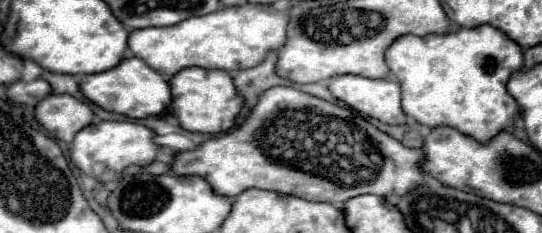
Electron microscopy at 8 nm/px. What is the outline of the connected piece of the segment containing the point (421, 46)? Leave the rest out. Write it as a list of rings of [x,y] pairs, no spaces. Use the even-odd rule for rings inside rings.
[[[481,25],[477,29],[459,27],[447,35],[429,35],[429,37],[399,37],[385,53],[385,61],[401,83],[403,91],[403,111],[411,115],[421,125],[431,129],[447,125],[453,127],[479,143],[489,143],[499,131],[511,129],[515,121],[521,117],[521,109],[517,101],[507,91],[507,81],[513,73],[523,69],[523,51],[521,47],[509,39],[501,29],[491,25]]]

